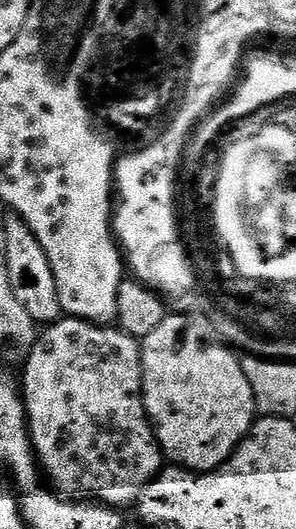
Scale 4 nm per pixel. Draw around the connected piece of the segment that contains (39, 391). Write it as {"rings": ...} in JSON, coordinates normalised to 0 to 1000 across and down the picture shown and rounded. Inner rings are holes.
{"rings":[[[206,599],[186,611],[166,611],[122,635],[122,650],[91,665],[81,686],[81,732],[74,752],[81,779],[95,783],[95,820],[108,826],[108,851],[122,854],[128,881],[155,900],[159,911],[206,938],[243,947],[321,947],[355,951],[361,958],[395,962],[443,960],[470,945],[473,930],[497,913],[510,913],[541,896],[561,875],[561,862],[541,851],[541,836],[527,832],[527,819],[514,796],[500,788],[500,775],[486,771],[486,692],[480,690],[476,643],[429,633],[392,614],[341,614],[297,611],[284,603]]]}

